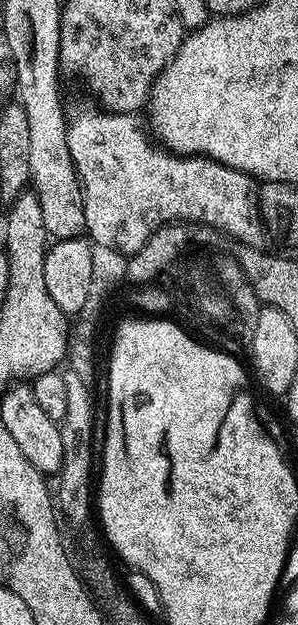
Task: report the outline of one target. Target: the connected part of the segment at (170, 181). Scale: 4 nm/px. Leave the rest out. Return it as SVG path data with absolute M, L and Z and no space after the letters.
M99 109L100 111L80 111L68 120L68 144L70 145L70 157L74 161L76 175L80 179L80 189L82 191L82 201L84 202L84 212L86 213L86 233L97 248L105 247L108 251L126 251L133 253L142 249L142 245L153 230L169 221L199 221L198 219L208 219L212 227L224 227L228 235L240 235L241 244L260 245L266 236L266 228L262 215L262 204L258 198L258 183L251 175L245 171L239 171L233 167L222 165L213 159L205 159L203 155L177 155L174 151L169 151L167 147L161 145L150 134L149 128L140 124L140 115L136 113L125 113L122 111L110 111Z

